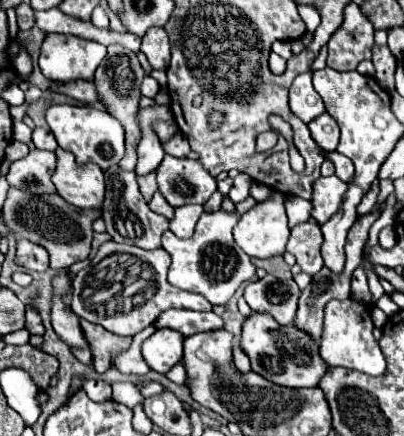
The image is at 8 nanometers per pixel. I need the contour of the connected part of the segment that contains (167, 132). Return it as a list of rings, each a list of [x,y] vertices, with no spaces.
[[[159,122],[159,124],[155,124],[155,132],[157,132],[157,136],[159,136],[159,140],[161,142],[167,142],[167,140],[171,140],[173,138],[173,134],[175,134],[175,124],[173,122]]]

